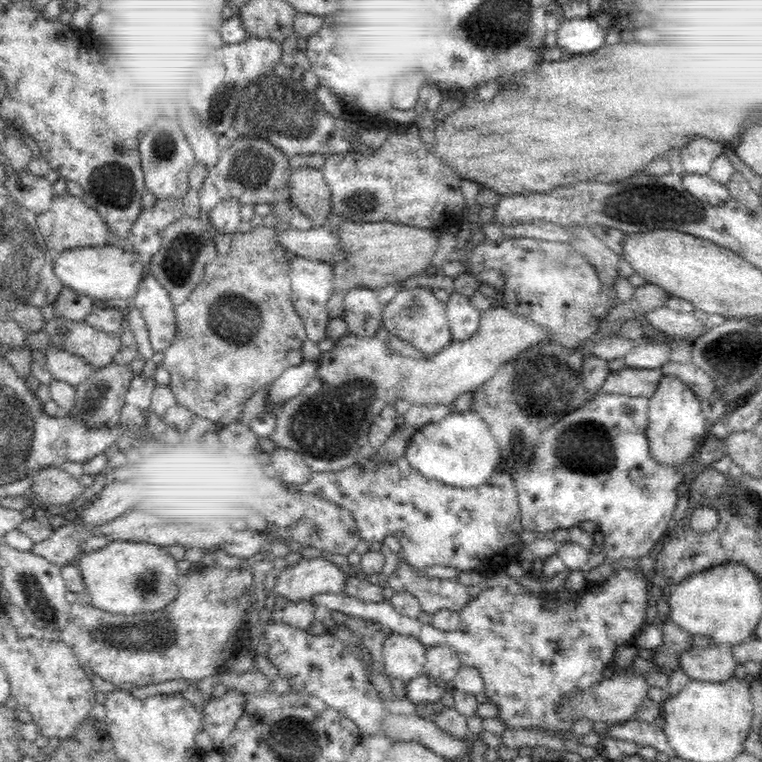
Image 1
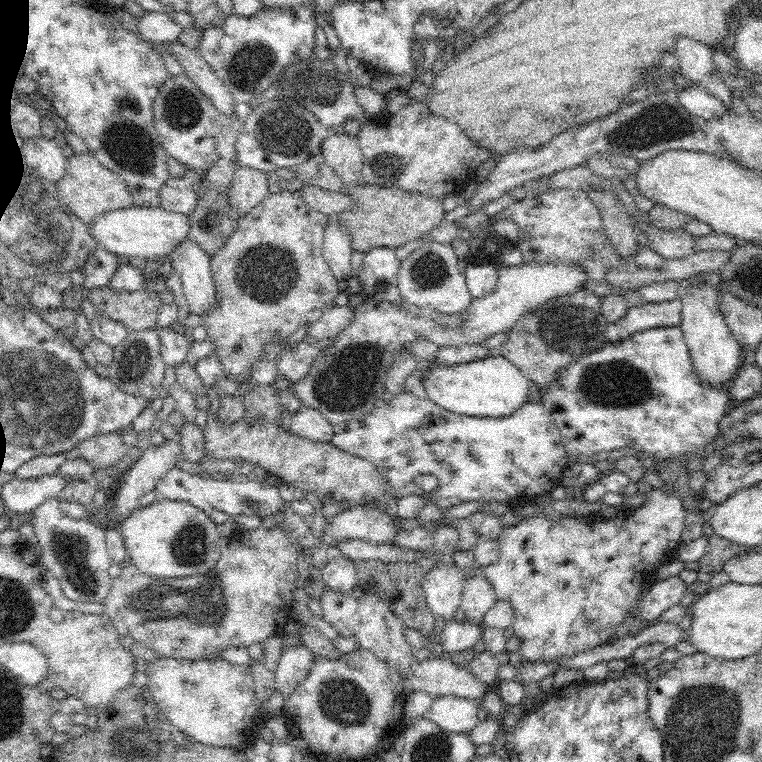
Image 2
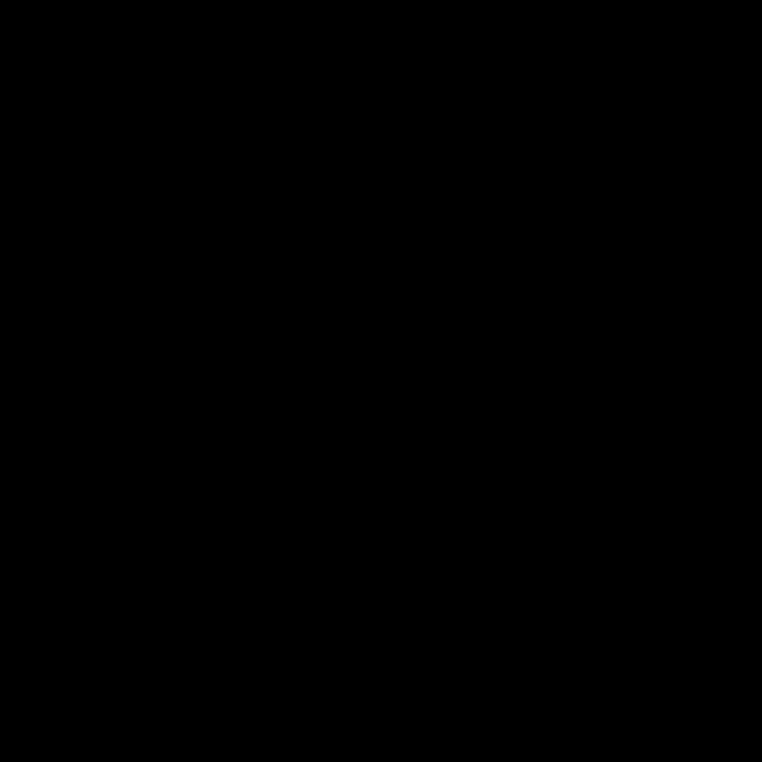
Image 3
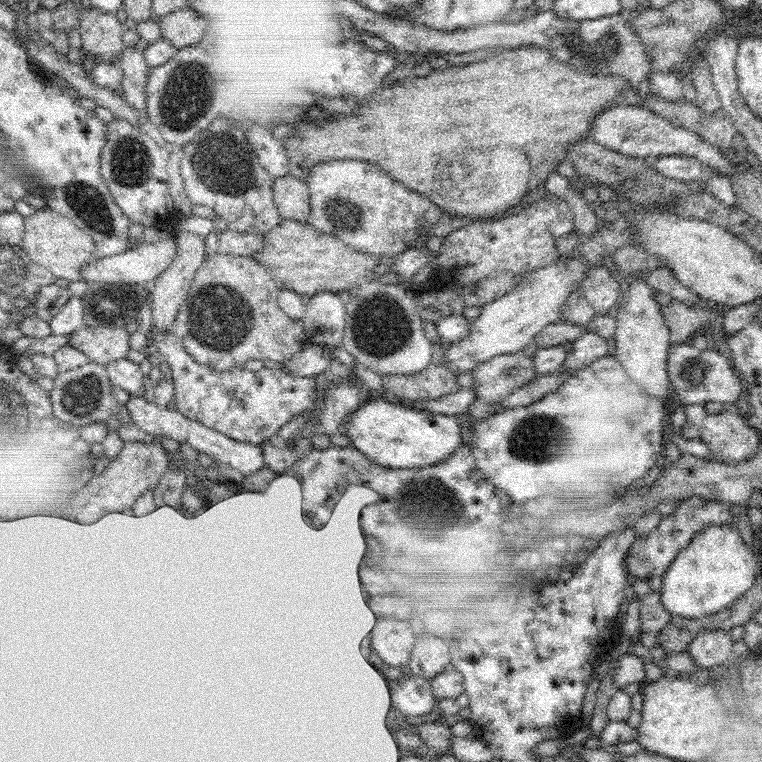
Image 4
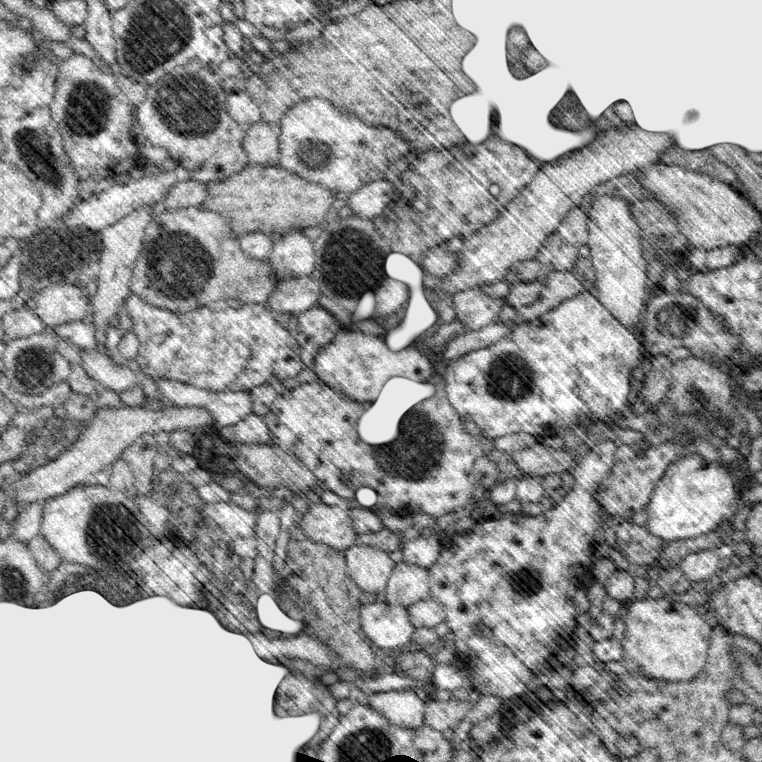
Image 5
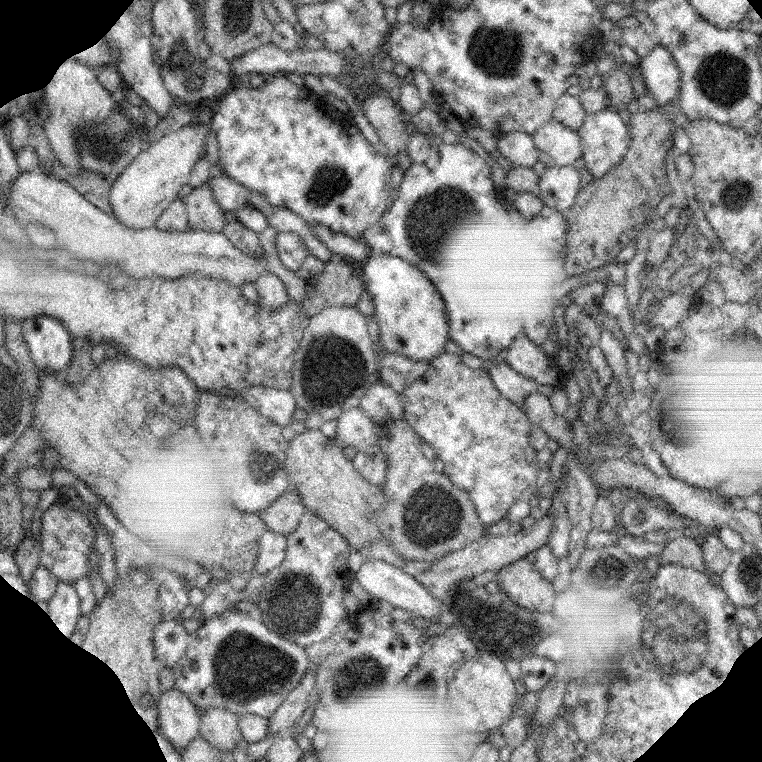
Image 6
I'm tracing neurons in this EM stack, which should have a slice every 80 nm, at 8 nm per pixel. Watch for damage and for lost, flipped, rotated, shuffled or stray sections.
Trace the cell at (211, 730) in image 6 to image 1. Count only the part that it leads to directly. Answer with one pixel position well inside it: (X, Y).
(273, 18)

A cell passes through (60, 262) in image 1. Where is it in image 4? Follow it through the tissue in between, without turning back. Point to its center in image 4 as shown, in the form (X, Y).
(142, 266)

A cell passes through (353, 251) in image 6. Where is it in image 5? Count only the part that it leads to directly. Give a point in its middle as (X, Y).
(461, 344)

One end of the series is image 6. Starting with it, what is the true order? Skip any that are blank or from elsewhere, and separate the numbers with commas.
6, 5, 4, 2, 1

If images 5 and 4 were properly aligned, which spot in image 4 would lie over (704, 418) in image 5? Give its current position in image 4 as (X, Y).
(733, 476)

